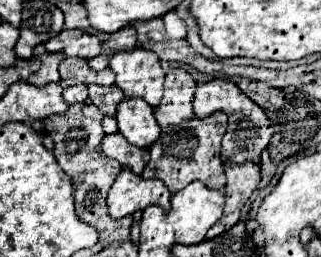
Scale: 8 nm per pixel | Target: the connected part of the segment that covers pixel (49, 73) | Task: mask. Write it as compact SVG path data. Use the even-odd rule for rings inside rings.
M51 55L51 57L47 57L47 59L43 61L41 69L39 69L37 73L33 73L27 81L33 83L33 85L37 85L37 87L43 87L43 85L49 85L49 83L59 83L59 81L61 81L59 71L57 71L59 61L61 61L61 55Z

